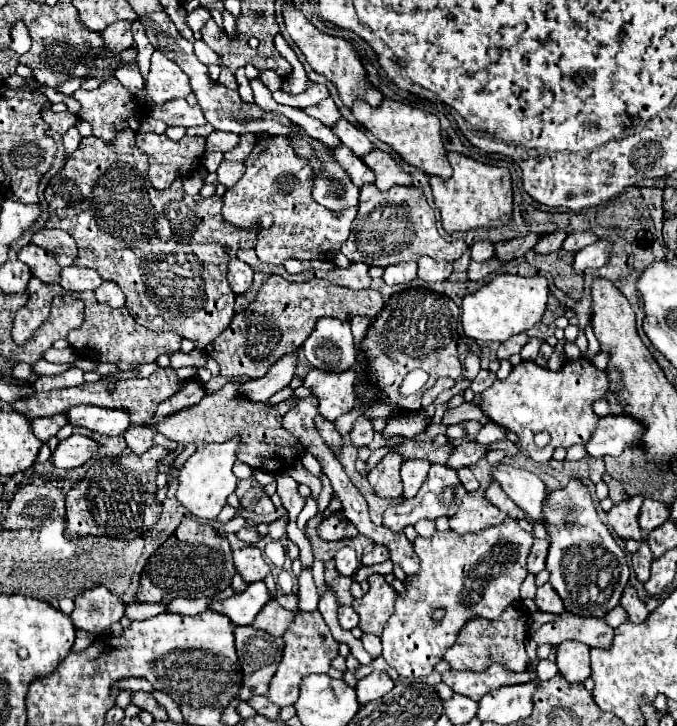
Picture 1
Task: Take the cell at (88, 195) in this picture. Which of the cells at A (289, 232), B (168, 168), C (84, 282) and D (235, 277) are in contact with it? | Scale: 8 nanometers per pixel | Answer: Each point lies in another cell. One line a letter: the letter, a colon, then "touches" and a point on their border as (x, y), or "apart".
A: touches (250, 224)
B: touches (147, 167)
C: touches (91, 268)
D: touches (227, 277)

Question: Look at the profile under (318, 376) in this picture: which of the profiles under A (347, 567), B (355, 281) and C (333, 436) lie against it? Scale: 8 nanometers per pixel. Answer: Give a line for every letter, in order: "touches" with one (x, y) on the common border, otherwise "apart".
A: apart
B: apart
C: touches (325, 418)

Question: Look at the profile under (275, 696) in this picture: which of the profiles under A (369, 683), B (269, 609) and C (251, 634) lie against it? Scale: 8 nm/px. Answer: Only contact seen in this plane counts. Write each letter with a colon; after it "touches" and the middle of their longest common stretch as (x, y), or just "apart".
A: apart
B: touches (288, 626)
C: touches (276, 666)

